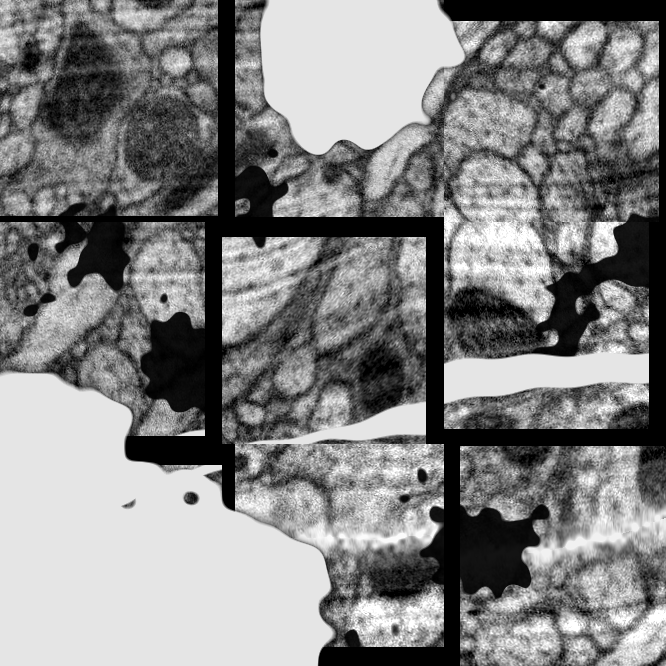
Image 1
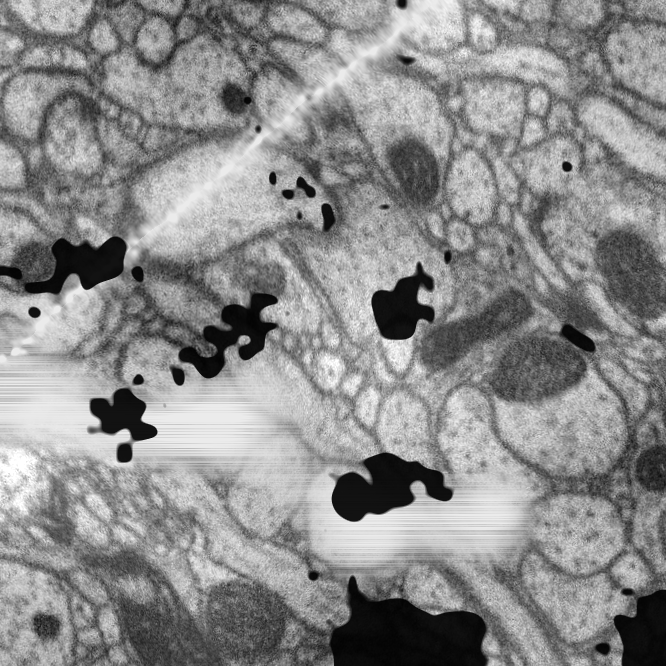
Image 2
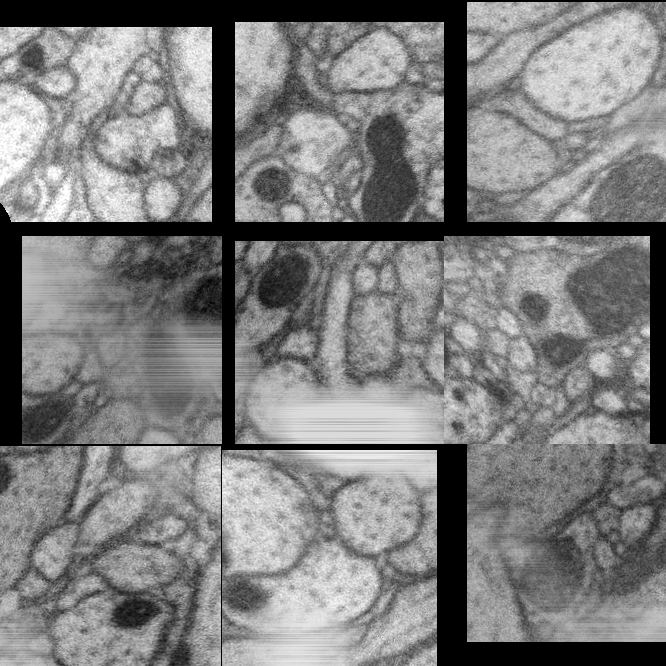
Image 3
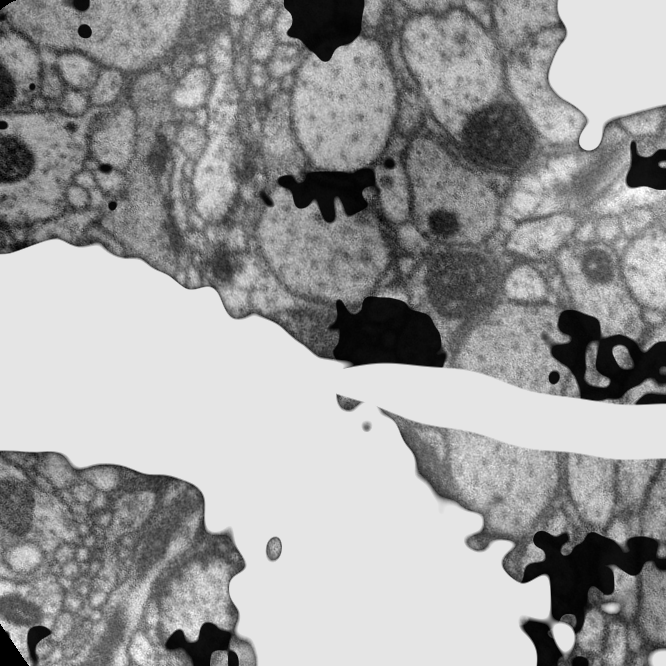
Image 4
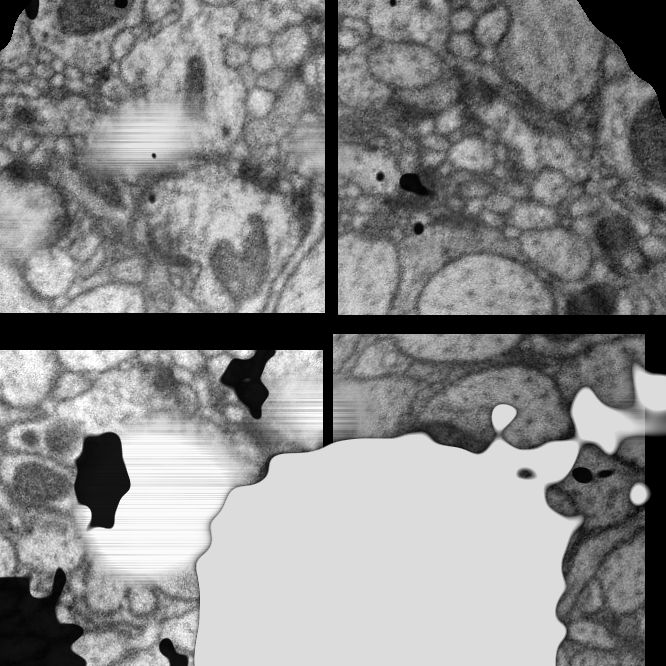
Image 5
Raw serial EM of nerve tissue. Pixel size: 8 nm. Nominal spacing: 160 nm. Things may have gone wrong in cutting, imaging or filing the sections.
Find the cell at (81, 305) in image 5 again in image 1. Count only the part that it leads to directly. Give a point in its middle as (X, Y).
(109, 383)

